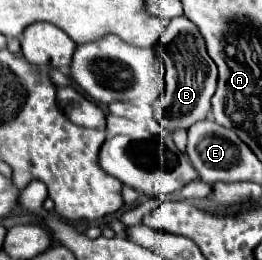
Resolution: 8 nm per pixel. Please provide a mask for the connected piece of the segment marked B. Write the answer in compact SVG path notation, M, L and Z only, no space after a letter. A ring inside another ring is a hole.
M185 16L169 20L157 44L157 58L165 70L165 90L153 106L159 124L165 130L175 132L177 128L189 128L191 124L205 120L211 112L211 96L215 94L217 66L207 56L205 42L197 26Z

